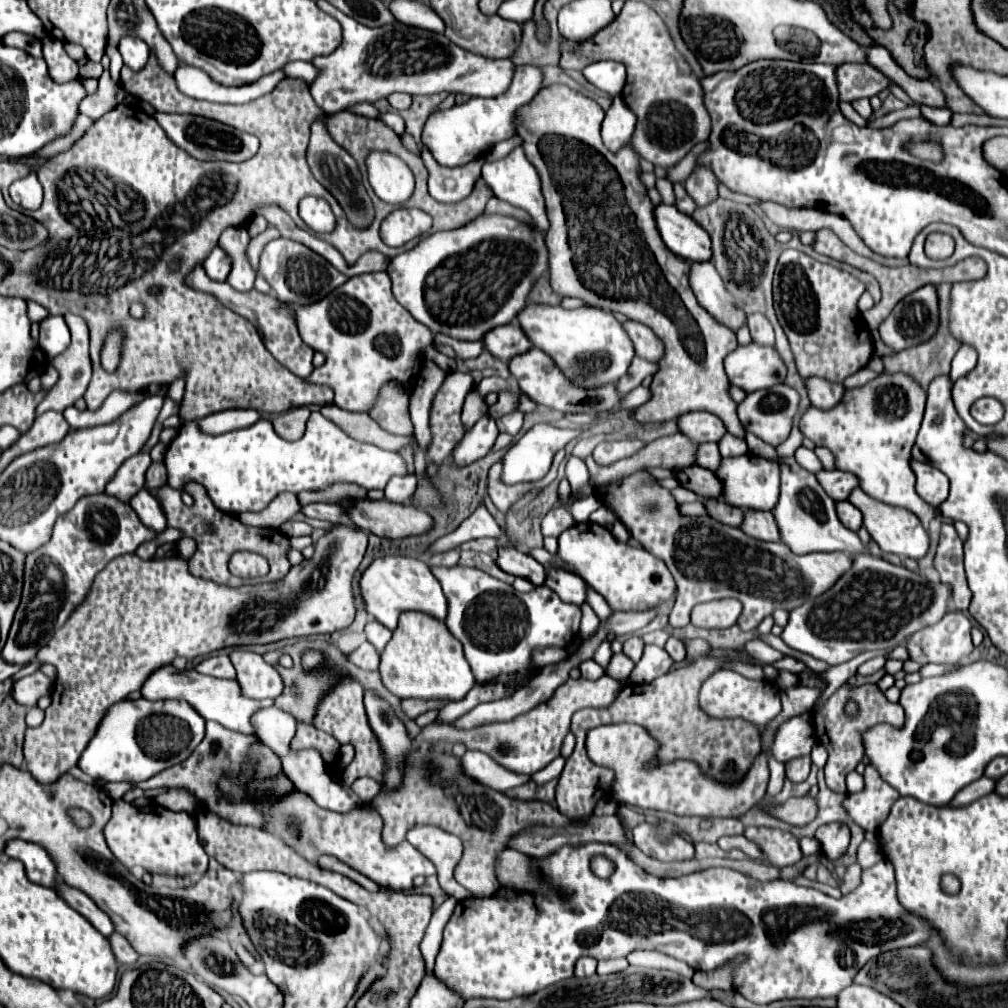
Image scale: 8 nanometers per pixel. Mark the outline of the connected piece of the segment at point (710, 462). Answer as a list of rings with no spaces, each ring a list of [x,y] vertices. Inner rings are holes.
[[[713,442],[699,444],[699,450],[697,450],[697,466],[715,472],[719,468],[719,462],[721,462],[721,454],[717,450],[717,444],[713,444]]]

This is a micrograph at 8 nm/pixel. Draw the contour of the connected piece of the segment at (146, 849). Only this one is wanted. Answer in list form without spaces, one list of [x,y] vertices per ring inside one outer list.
[[[125,800],[113,804],[109,824],[103,828],[109,850],[127,866],[141,866],[147,872],[159,874],[205,874],[207,854],[197,838],[197,820],[189,812],[173,812],[155,802],[147,806],[133,806]]]

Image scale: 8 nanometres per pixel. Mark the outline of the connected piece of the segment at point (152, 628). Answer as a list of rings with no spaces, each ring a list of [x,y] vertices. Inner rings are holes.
[[[335,524],[329,532],[325,532],[315,544],[315,554],[309,560],[303,560],[301,564],[293,566],[289,570],[289,574],[279,580],[277,584],[257,584],[257,586],[241,586],[241,588],[227,588],[227,586],[219,586],[215,582],[203,580],[203,578],[195,578],[189,574],[187,570],[187,560],[181,556],[167,556],[167,558],[149,558],[149,560],[141,560],[137,554],[125,554],[125,556],[117,556],[115,560],[111,560],[93,580],[93,586],[89,590],[89,594],[85,596],[85,602],[81,602],[81,606],[77,606],[77,610],[73,610],[73,614],[69,616],[69,620],[65,622],[65,626],[61,626],[61,630],[57,630],[57,634],[37,652],[37,660],[39,662],[49,662],[57,668],[57,678],[55,678],[55,686],[51,692],[51,706],[45,710],[45,720],[39,728],[27,728],[25,732],[25,764],[27,770],[35,776],[37,782],[55,782],[61,774],[65,774],[69,768],[73,768],[81,756],[81,752],[85,750],[87,742],[93,738],[95,728],[99,726],[103,714],[107,712],[107,708],[119,700],[125,700],[129,692],[141,690],[145,678],[149,678],[149,674],[153,670],[157,670],[159,666],[171,664],[177,656],[183,656],[187,660],[193,660],[195,656],[205,656],[211,654],[215,650],[221,648],[229,648],[229,646],[245,646],[245,644],[269,644],[269,642],[277,642],[283,638],[295,638],[295,636],[311,636],[311,634],[327,634],[327,632],[335,632],[335,630],[343,630],[347,628],[353,618],[355,618],[355,602],[353,602],[353,592],[351,592],[351,580],[353,574],[357,570],[357,566],[363,560],[365,548],[367,548],[367,534],[363,530],[357,530],[353,526],[347,524]]]

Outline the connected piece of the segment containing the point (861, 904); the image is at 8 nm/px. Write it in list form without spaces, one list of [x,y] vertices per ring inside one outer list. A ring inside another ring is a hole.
[[[589,842],[585,846],[563,846],[557,854],[551,854],[549,858],[531,858],[531,870],[537,872],[545,882],[549,882],[551,886],[557,886],[559,892],[551,892],[551,894],[539,894],[539,892],[515,892],[513,898],[503,898],[503,896],[489,896],[489,898],[467,898],[465,902],[455,906],[453,916],[449,918],[445,930],[443,930],[443,942],[437,954],[437,964],[435,964],[435,976],[445,980],[445,984],[449,988],[453,988],[455,992],[459,992],[465,1000],[467,998],[497,998],[497,1000],[509,1000],[509,998],[517,998],[517,996],[525,996],[525,994],[535,994],[559,980],[571,978],[573,976],[573,966],[577,962],[577,958],[581,956],[591,956],[597,960],[605,960],[605,958],[619,958],[619,956],[627,956],[633,950],[659,950],[667,956],[673,956],[677,960],[687,962],[693,970],[715,970],[723,964],[727,964],[729,960],[733,960],[733,956],[739,956],[741,952],[747,954],[747,960],[739,966],[739,994],[743,994],[747,1000],[755,1002],[755,1004],[769,1004],[775,1000],[783,1000],[783,998],[835,998],[835,1007],[837,1004],[837,994],[853,984],[853,976],[865,966],[865,962],[869,962],[871,958],[887,952],[887,950],[895,950],[895,948],[905,948],[905,946],[915,946],[915,944],[925,944],[933,932],[933,928],[929,926],[929,922],[925,922],[925,918],[917,918],[917,914],[911,914],[909,910],[905,910],[895,894],[895,872],[893,866],[887,860],[877,862],[871,868],[863,870],[861,876],[861,884],[849,892],[843,894],[839,900],[815,890],[815,888],[805,888],[805,886],[797,886],[789,880],[769,880],[769,882],[761,882],[755,878],[749,878],[737,870],[731,868],[707,868],[701,872],[693,872],[687,876],[679,876],[679,878],[657,878],[647,874],[645,870],[641,870],[641,866],[633,864],[633,860],[629,858],[629,854],[625,854],[625,850],[621,850],[619,846],[613,844],[601,844],[601,842]],[[595,854],[603,854],[609,856],[617,870],[611,878],[601,880],[597,878],[591,868],[589,868],[589,860]],[[813,914],[829,914],[823,920],[817,920]]]

